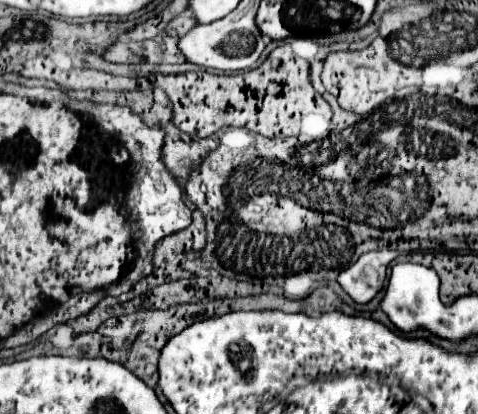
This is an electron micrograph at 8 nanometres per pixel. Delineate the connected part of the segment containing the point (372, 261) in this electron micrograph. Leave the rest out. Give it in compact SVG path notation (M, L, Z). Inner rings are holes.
M376 250L362 254L354 264L350 264L346 270L340 272L338 282L344 288L346 294L358 304L364 304L376 296L376 292L382 288L386 266L396 256L400 256L398 250Z

